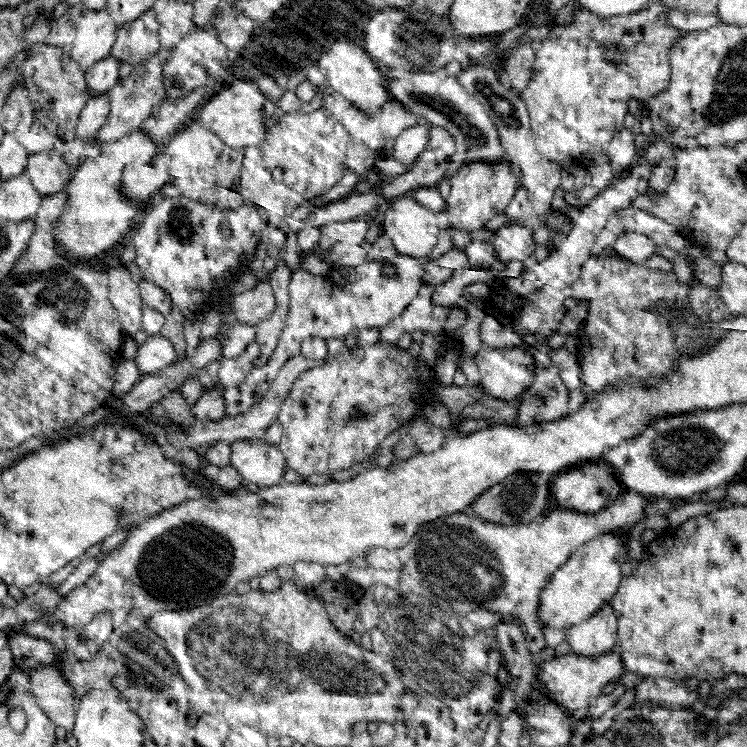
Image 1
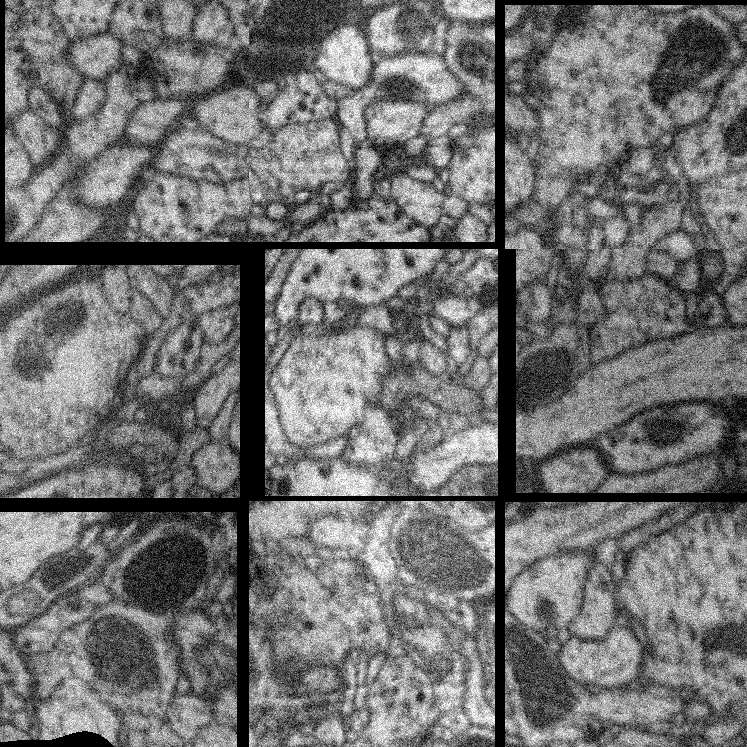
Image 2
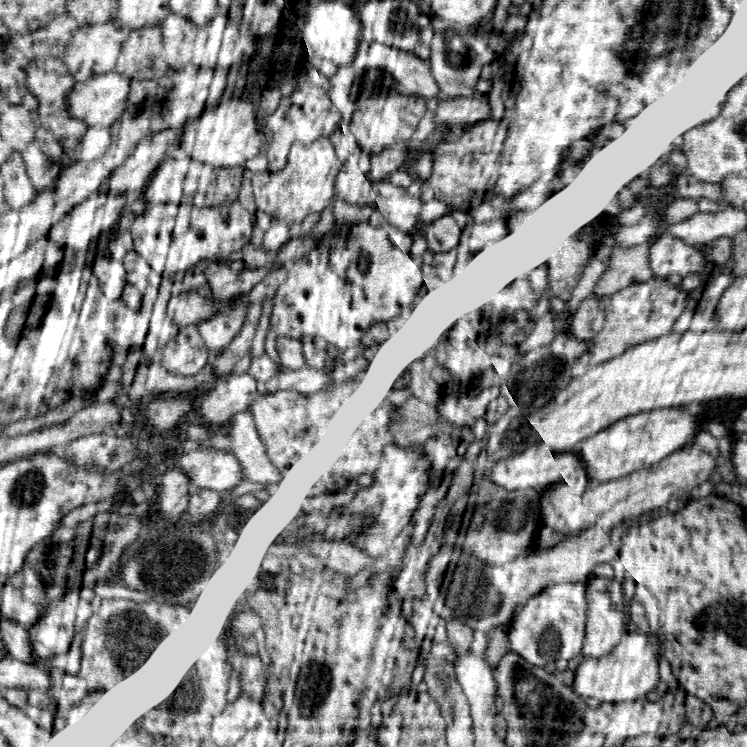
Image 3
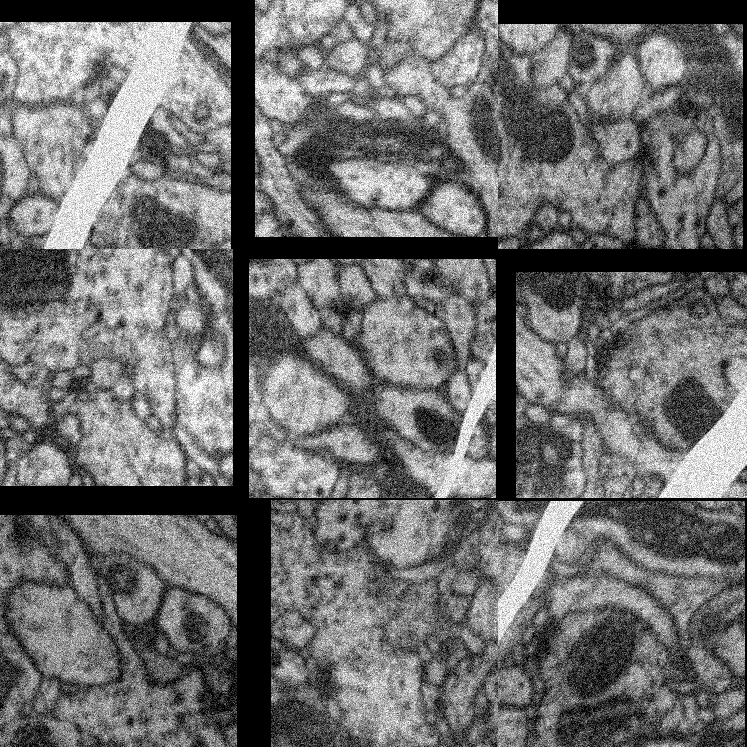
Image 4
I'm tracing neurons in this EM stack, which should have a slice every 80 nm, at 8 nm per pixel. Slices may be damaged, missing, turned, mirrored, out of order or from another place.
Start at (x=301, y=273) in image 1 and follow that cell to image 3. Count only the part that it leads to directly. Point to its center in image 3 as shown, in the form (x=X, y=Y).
(x=328, y=296)

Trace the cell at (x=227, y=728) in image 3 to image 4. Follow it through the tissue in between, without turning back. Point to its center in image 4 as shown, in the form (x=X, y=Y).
(x=511, y=686)

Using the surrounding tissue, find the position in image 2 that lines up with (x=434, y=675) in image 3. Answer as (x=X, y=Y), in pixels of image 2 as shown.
(x=418, y=636)

